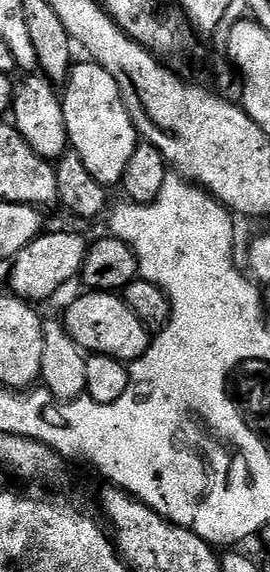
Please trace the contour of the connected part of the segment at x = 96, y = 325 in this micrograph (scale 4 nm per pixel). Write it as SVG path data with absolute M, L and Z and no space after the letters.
M88 290L87 295L75 299L67 307L65 326L69 337L84 353L91 355L108 355L124 365L136 363L149 349L153 338L152 332L141 325L137 313L129 309L122 294L109 291Z

